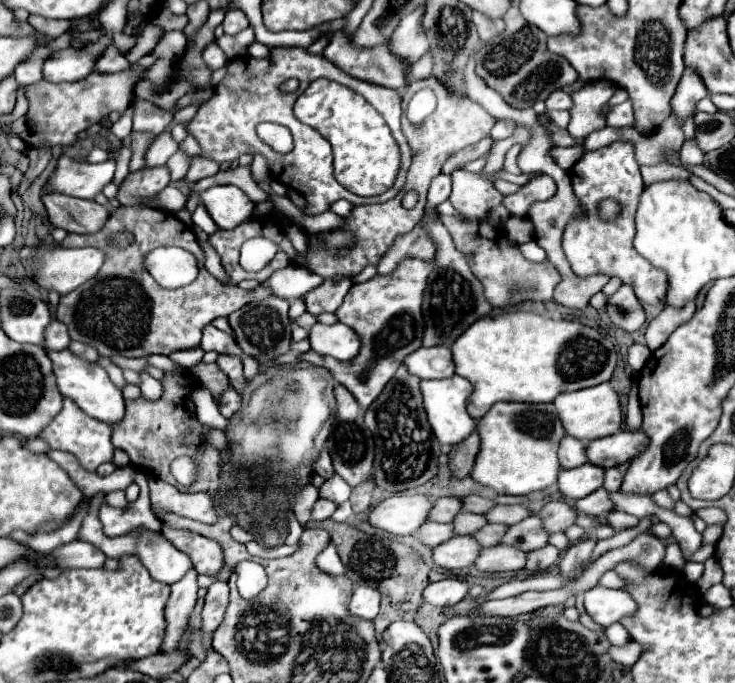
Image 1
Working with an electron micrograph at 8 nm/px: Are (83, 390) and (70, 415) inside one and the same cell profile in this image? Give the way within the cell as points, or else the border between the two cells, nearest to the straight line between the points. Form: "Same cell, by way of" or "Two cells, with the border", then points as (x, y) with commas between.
Two cells, with the border (63, 398), (69, 397), (72, 401), (75, 401), (75, 404), (86, 415), (92, 416), (94, 419), (102, 421), (102, 423), (107, 423), (111, 427)

